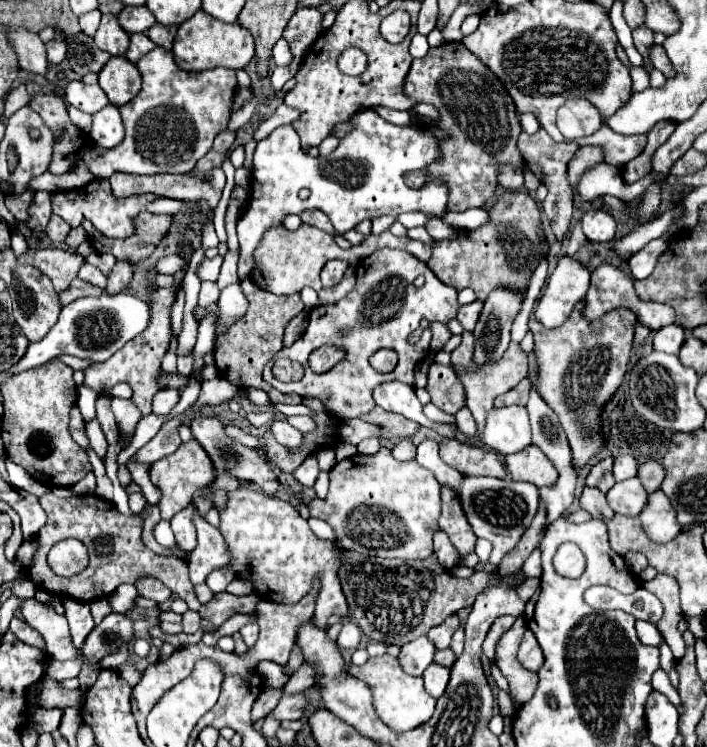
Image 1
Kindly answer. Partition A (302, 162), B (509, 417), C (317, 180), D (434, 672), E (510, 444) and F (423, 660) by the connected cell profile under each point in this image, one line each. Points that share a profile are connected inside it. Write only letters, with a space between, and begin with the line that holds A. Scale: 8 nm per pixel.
A C
B E
D
F

